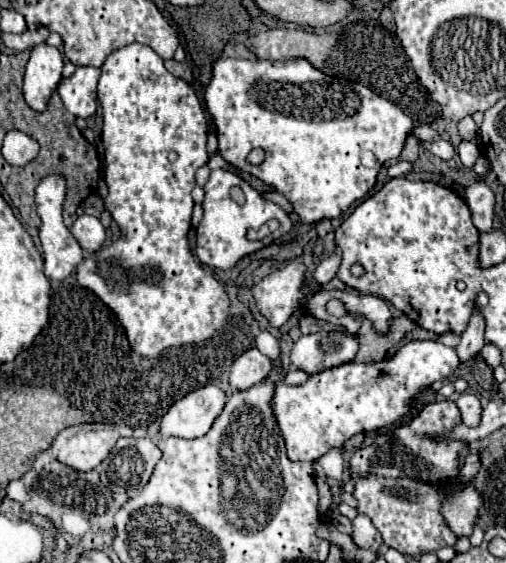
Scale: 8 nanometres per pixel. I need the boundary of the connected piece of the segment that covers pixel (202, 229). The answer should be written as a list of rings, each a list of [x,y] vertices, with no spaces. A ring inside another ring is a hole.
[[[213,169],[211,175],[209,175],[209,181],[205,183],[205,201],[203,201],[203,219],[197,227],[197,243],[195,243],[195,255],[197,259],[207,265],[207,267],[213,267],[213,269],[233,269],[235,263],[239,259],[243,259],[245,255],[251,255],[255,253],[257,249],[273,243],[275,239],[279,239],[281,235],[289,233],[293,229],[293,223],[289,219],[289,215],[273,201],[265,199],[255,187],[251,187],[247,181],[243,181],[239,175],[235,175],[233,171],[227,171],[227,169]],[[233,185],[239,185],[247,197],[245,205],[239,207],[239,205],[233,205],[229,203],[229,187]],[[269,219],[279,219],[281,227],[267,235],[265,239],[261,241],[249,241],[247,239],[247,229],[259,229],[263,223],[267,223]]]

